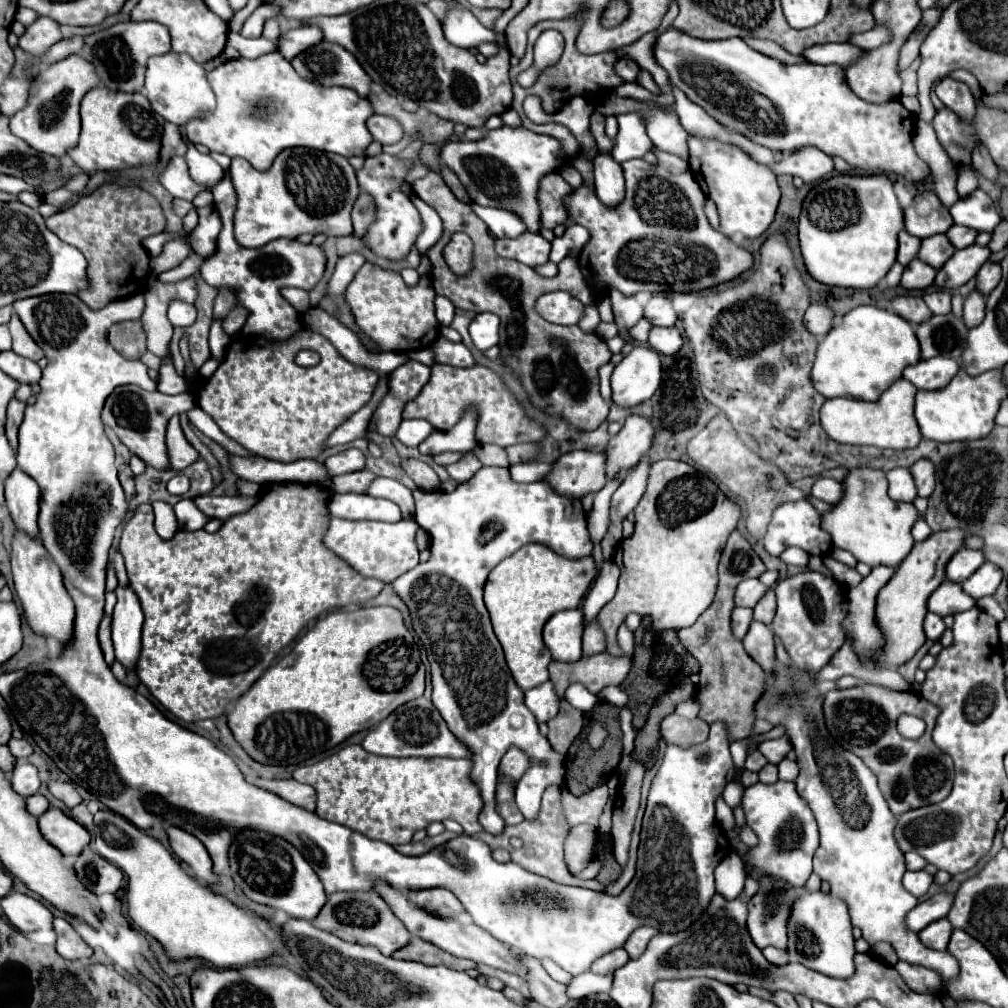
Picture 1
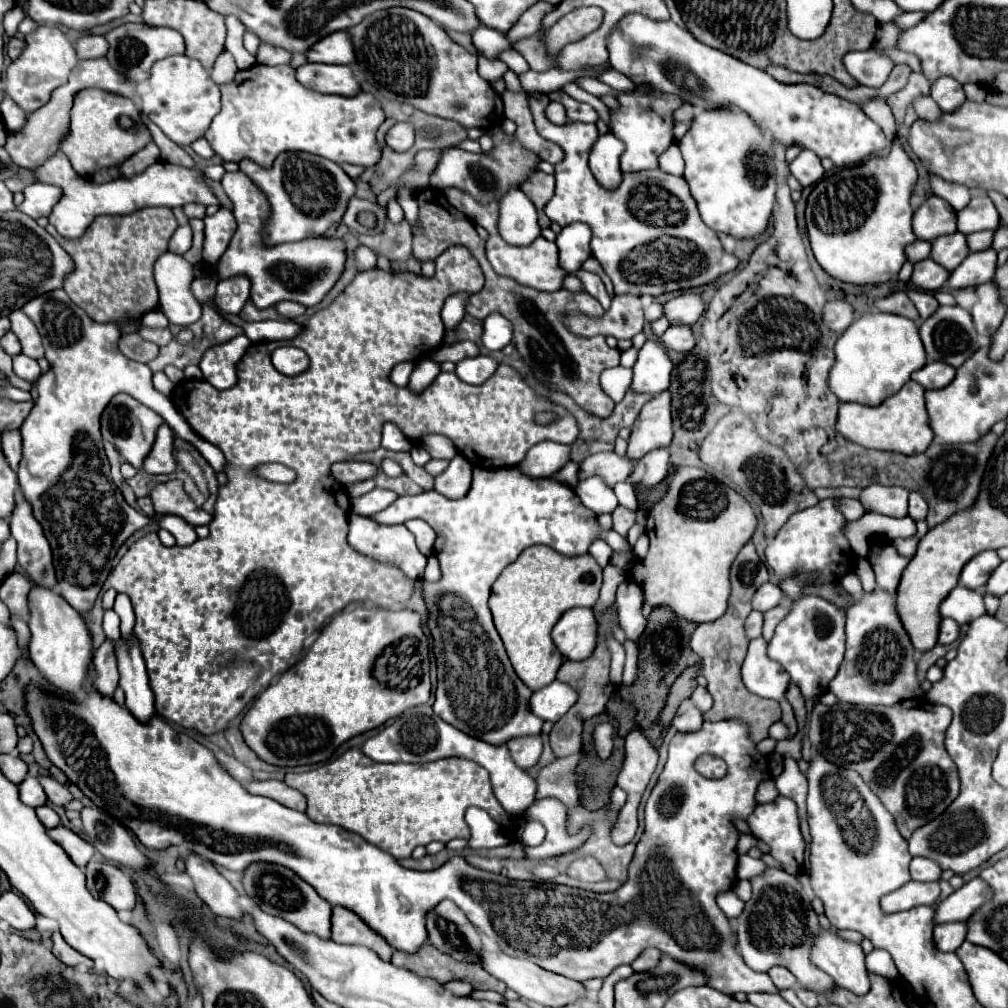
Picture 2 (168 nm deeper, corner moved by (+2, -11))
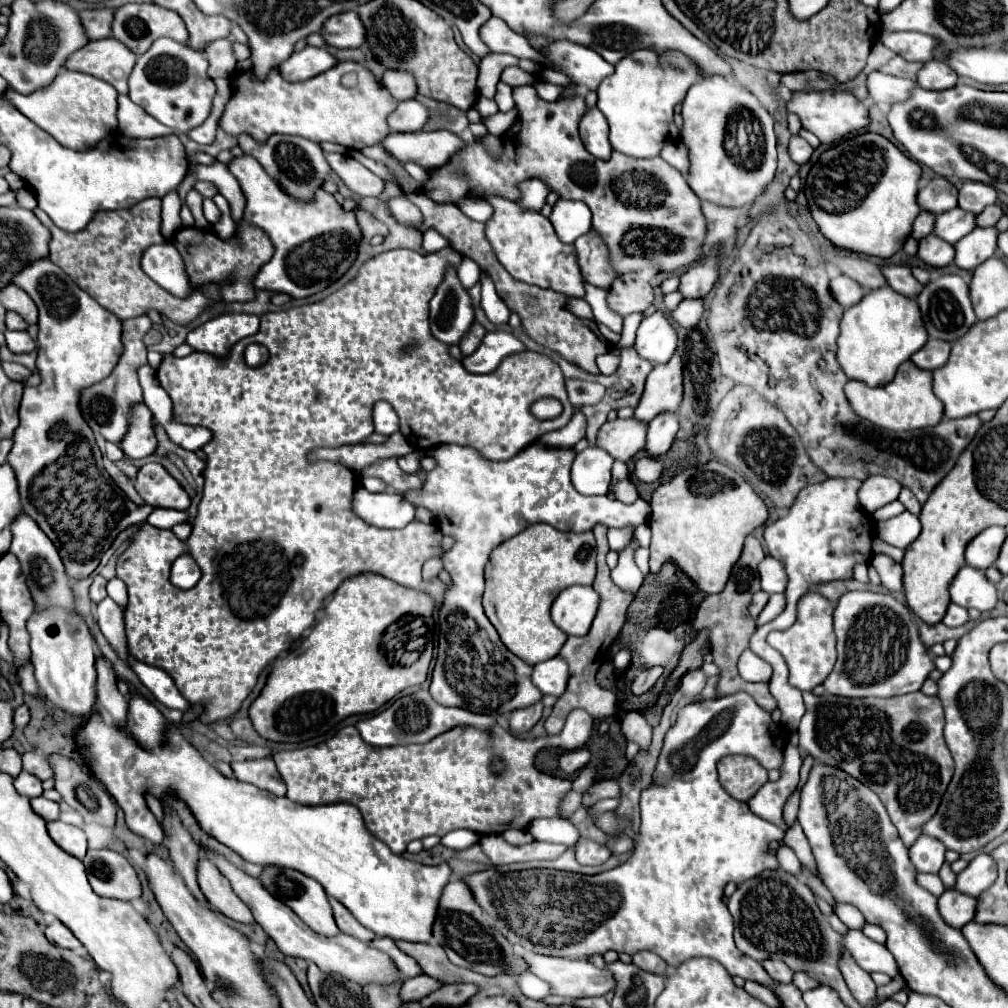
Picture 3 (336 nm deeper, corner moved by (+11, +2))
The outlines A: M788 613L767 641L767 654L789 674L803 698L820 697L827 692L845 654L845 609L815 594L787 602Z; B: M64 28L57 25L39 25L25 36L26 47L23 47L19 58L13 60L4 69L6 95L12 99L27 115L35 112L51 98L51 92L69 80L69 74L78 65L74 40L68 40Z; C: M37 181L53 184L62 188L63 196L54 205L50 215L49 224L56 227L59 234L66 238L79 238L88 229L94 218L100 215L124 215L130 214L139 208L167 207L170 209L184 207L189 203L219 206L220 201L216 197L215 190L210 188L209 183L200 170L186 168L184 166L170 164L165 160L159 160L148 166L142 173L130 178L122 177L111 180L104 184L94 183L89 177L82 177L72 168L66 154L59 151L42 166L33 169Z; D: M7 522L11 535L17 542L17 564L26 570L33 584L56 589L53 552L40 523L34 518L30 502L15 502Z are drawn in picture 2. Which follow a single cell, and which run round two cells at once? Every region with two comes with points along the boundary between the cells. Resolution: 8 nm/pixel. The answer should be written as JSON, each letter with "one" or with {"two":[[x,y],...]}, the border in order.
{"A":"one","B":"one","C":"one","D":"one"}

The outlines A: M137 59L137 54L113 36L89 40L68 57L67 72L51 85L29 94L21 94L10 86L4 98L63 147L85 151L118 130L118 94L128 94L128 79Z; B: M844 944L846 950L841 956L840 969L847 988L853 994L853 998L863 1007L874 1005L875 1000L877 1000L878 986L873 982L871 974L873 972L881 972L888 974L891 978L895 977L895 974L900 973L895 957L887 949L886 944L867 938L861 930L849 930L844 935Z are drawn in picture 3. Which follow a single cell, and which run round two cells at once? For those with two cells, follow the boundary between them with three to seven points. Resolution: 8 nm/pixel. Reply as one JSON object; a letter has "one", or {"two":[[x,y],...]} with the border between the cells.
{"A":{"two":[[67,70],[78,70],[103,78],[118,93]]},"B":{"two":[[846,949],[852,958],[870,975]]}}

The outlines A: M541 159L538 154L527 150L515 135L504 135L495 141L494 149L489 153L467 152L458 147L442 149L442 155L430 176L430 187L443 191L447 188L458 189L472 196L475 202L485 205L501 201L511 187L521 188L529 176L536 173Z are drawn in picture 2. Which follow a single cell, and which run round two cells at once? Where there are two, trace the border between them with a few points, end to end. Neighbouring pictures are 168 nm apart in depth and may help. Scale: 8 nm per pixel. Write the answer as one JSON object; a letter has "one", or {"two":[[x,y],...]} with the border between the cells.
{"A":"one"}

